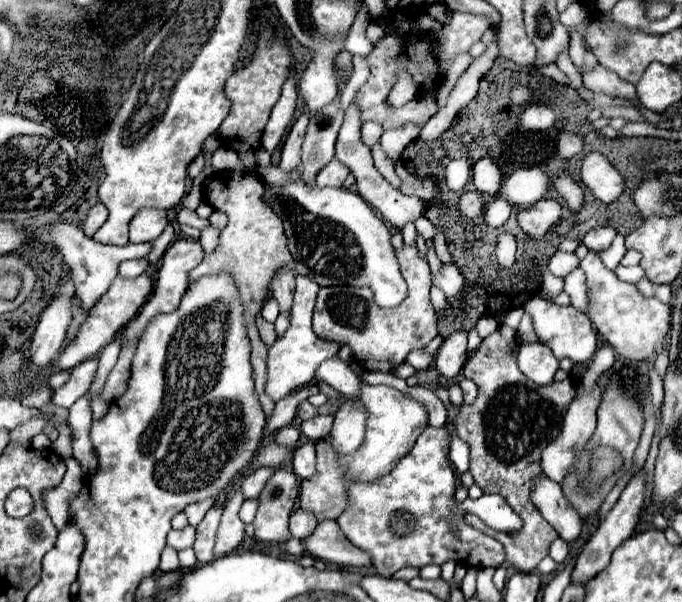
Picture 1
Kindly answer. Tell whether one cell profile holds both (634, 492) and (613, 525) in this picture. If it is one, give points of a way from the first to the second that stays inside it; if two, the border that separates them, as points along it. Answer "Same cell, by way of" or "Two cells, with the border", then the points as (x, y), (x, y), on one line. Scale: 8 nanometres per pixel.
Same cell, by way of (627, 498), (612, 522)

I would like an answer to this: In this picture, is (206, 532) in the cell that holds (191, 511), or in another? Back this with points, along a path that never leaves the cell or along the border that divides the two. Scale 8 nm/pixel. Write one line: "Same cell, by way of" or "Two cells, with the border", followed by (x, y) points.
Two cells, with the border (195, 529), (204, 519), (206, 512), (217, 503)

